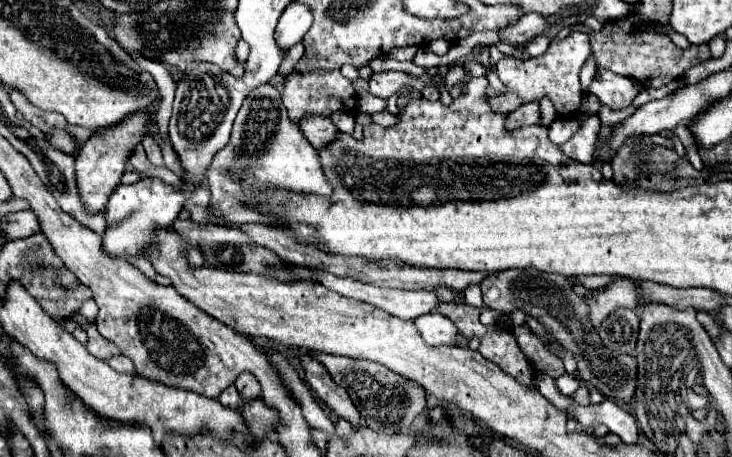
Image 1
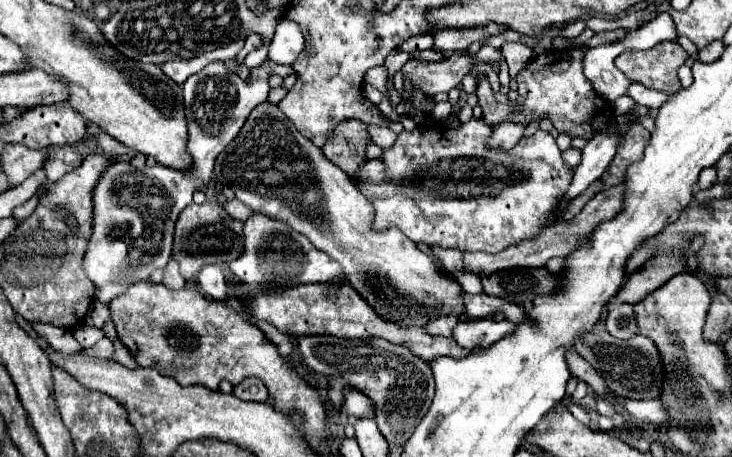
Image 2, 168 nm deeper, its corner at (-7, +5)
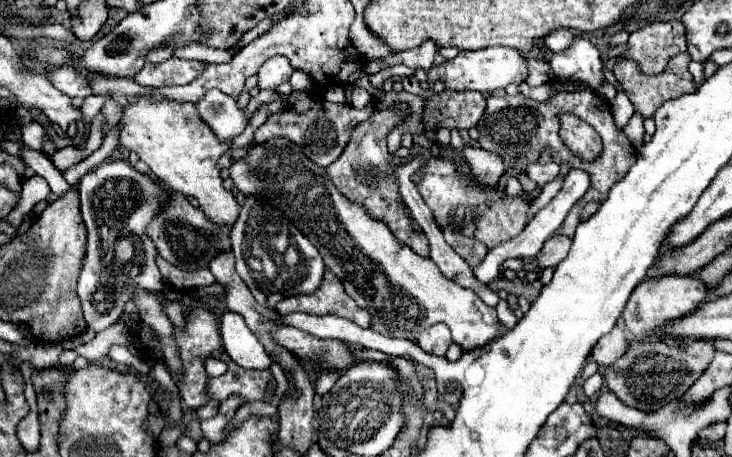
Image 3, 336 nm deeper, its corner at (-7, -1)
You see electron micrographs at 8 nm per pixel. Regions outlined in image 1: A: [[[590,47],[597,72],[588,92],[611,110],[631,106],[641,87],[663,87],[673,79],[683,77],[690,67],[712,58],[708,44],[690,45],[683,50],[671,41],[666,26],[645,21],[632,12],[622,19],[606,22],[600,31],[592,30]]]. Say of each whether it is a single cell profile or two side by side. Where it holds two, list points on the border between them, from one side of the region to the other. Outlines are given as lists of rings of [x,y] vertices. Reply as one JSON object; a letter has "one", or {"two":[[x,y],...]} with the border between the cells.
{"A":{"two":[[597,70],[611,70],[634,79],[641,86]]}}

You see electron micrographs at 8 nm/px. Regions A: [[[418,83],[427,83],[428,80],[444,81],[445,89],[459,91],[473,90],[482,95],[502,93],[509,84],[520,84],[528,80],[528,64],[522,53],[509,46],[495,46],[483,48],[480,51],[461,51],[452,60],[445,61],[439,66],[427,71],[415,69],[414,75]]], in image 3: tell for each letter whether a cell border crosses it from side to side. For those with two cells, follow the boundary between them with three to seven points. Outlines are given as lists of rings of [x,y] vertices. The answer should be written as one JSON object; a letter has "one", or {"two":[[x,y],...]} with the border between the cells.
{"A":"one"}

